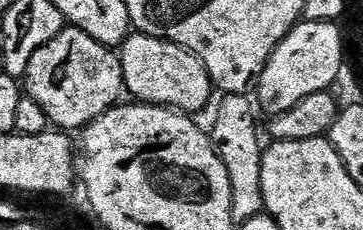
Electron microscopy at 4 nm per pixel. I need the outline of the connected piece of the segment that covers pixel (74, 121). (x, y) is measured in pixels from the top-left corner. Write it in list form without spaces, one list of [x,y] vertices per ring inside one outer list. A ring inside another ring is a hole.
[[[64,28],[49,44],[33,52],[33,60],[27,65],[25,90],[44,110],[52,127],[79,132],[116,105],[122,99],[119,97],[124,97],[123,63],[112,47],[102,46],[80,30]]]

